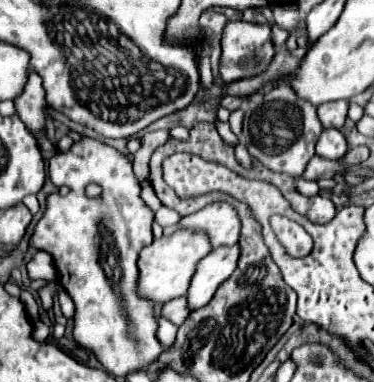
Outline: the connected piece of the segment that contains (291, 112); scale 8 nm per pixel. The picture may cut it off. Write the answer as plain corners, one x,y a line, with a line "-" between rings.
277,85
275,89
261,93
249,101
243,119
243,141
247,141
247,151
251,157
263,161
269,169
277,173
287,173
299,177
303,167
315,155
315,143
323,131
323,125
317,117
317,107
305,99
299,99
289,85

